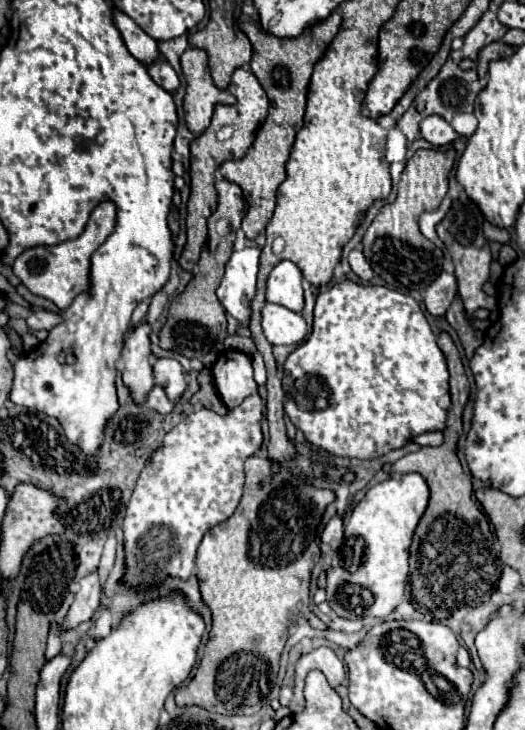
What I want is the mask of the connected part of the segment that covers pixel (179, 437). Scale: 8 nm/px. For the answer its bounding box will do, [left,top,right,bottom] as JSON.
[123,394,263,586]

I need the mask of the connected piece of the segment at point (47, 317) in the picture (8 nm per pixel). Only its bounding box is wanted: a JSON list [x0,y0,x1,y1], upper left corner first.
[27,310,61,330]

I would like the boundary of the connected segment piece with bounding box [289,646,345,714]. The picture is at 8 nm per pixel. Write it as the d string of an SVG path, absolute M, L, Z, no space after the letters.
M321 646L309 654L303 654L297 664L295 664L295 696L289 704L289 710L293 714L303 712L305 708L305 700L303 700L303 684L305 684L305 676L311 670L321 670L325 674L325 678L329 680L331 688L337 688L343 680L345 680L345 666L343 662L335 656L335 652L327 646Z

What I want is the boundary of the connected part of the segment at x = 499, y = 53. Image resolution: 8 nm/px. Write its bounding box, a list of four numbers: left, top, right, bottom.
[477,40,505,78]

